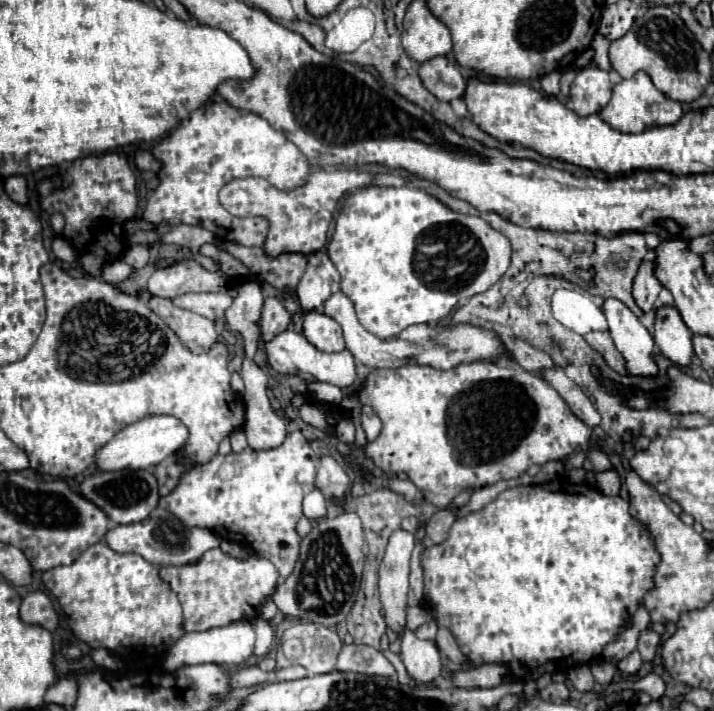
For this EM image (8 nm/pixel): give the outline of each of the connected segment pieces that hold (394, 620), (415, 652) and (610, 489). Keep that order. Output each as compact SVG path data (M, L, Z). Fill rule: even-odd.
M396 530L386 546L386 554L380 562L378 572L380 602L386 614L386 626L396 634L406 628L406 594L412 548L414 534L406 530Z
M408 628L402 632L402 652L400 658L408 674L416 682L430 684L440 676L442 662L434 642L430 640L408 640Z
M614 468L604 470L604 472L596 472L594 476L596 476L596 486L602 494L618 494L620 492L622 480Z

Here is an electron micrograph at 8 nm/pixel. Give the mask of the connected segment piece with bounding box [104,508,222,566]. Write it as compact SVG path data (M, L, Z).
M156 508L152 516L138 524L126 524L126 526L114 526L106 532L104 536L106 544L114 552L134 552L140 554L144 560L158 564L158 566L168 566L168 564L188 564L196 562L206 550L220 546L222 538L216 536L212 530L206 528L188 528L184 526L174 514L170 514L164 508Z

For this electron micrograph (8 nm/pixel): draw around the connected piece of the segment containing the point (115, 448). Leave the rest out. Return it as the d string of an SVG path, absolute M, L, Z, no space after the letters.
M146 416L136 424L126 426L120 430L106 446L100 448L96 454L96 462L100 470L144 470L150 466L160 464L176 450L180 450L188 440L188 428L174 416Z

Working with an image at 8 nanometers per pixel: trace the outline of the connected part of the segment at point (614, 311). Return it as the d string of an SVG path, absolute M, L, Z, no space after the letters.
M606 298L602 310L608 320L610 336L620 354L626 358L628 372L636 376L654 376L658 372L658 366L652 360L654 340L638 322L636 314L632 314L630 308L616 298Z

